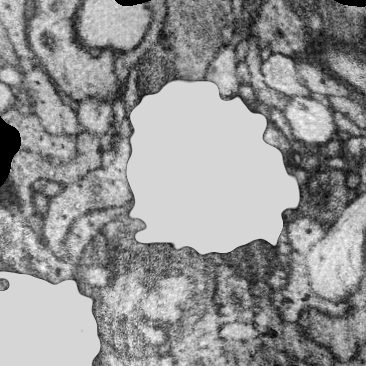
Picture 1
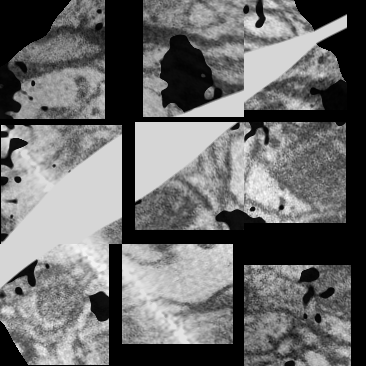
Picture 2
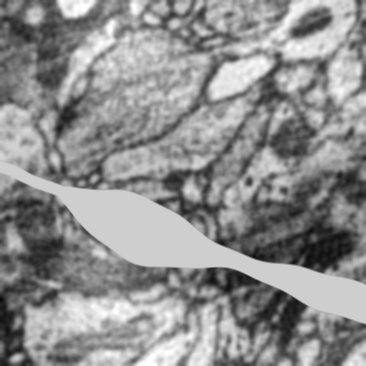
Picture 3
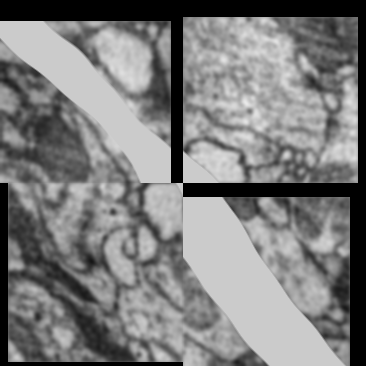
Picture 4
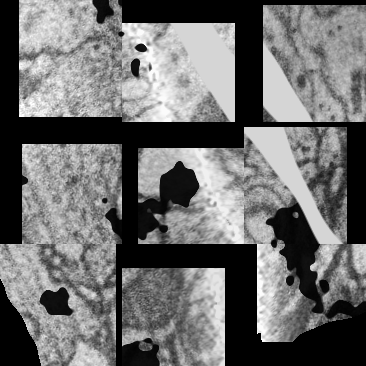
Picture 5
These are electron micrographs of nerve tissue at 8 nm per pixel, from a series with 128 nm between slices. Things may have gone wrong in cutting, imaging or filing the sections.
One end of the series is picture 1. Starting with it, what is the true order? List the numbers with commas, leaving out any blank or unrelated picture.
1, 3, 4, 5, 2

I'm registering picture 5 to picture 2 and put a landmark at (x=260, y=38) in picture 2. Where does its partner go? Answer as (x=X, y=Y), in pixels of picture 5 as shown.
(x=352, y=255)

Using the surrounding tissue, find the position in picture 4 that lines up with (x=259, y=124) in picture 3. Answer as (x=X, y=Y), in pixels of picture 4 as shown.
(x=98, y=152)

